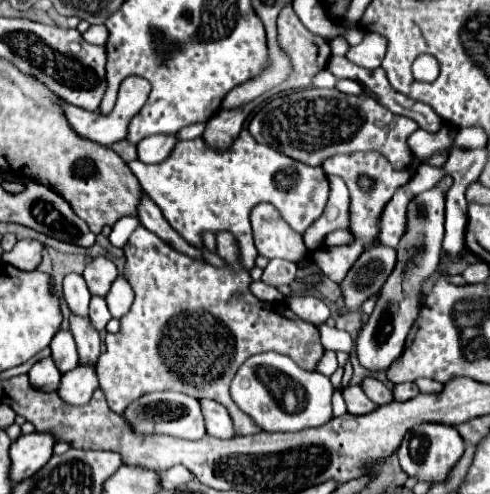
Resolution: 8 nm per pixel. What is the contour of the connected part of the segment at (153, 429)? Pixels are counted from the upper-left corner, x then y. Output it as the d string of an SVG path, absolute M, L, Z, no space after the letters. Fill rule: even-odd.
M155 391L143 395L143 399L135 399L123 411L125 421L133 427L139 435L173 435L177 439L201 439L205 435L205 423L201 415L199 401L195 397L175 393L175 391Z

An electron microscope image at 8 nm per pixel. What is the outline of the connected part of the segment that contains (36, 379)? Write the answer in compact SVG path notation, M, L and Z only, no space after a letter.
M51 357L37 361L27 375L29 375L29 383L33 383L33 387L41 391L57 391L61 379L61 373L57 371Z

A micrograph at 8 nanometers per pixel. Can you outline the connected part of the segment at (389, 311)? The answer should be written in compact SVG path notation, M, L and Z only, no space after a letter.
M445 177L435 189L425 191L413 199L407 207L407 227L405 235L397 245L397 263L383 289L369 321L363 325L357 339L357 355L363 367L371 371L387 369L403 351L405 337L409 327L413 327L421 311L421 295L425 283L433 277L441 261L441 241L443 241L443 209L445 209L445 191L451 187L453 179Z

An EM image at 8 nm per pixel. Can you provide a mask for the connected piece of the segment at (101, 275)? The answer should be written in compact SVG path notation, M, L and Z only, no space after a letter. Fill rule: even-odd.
M97 257L87 265L83 277L87 281L91 295L105 297L109 293L109 287L113 285L113 279L117 279L117 267L113 265L111 259Z

